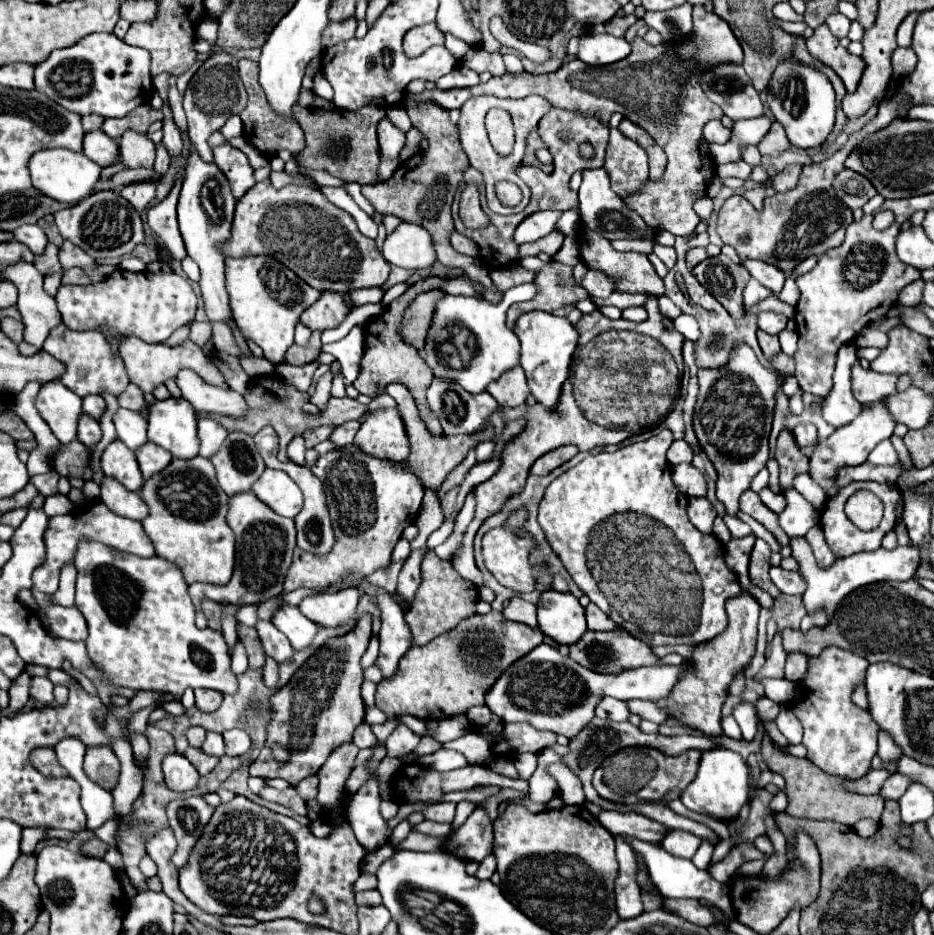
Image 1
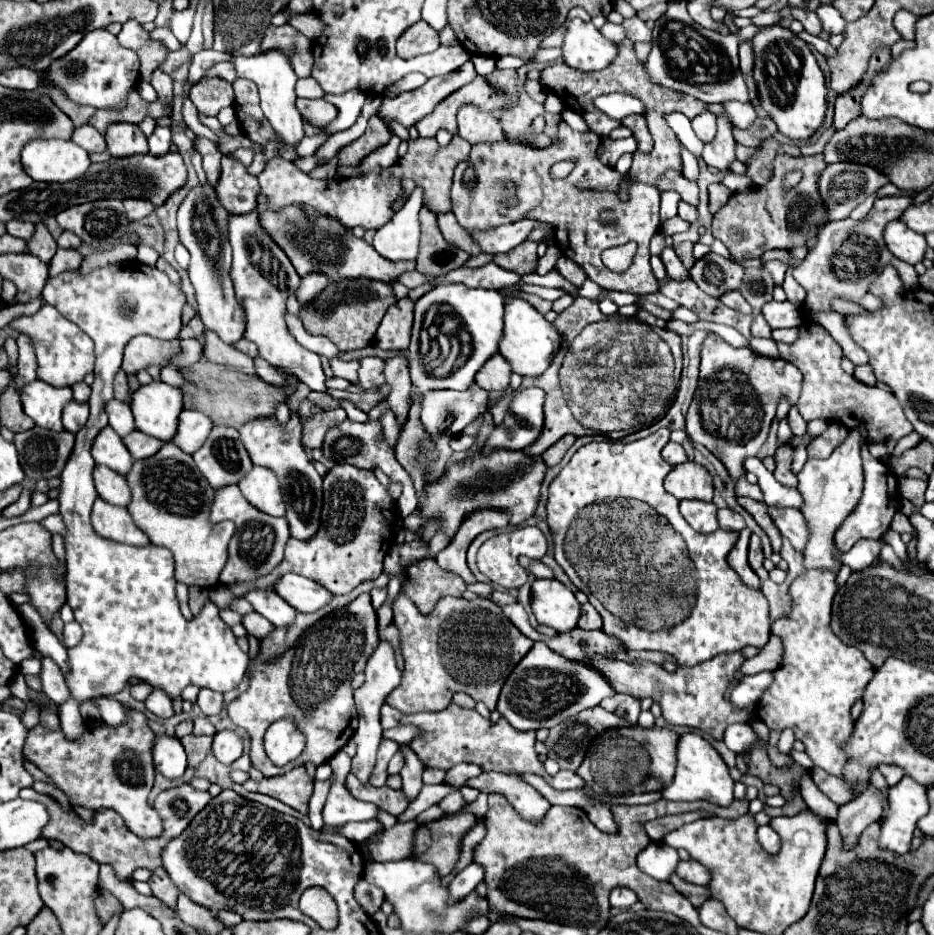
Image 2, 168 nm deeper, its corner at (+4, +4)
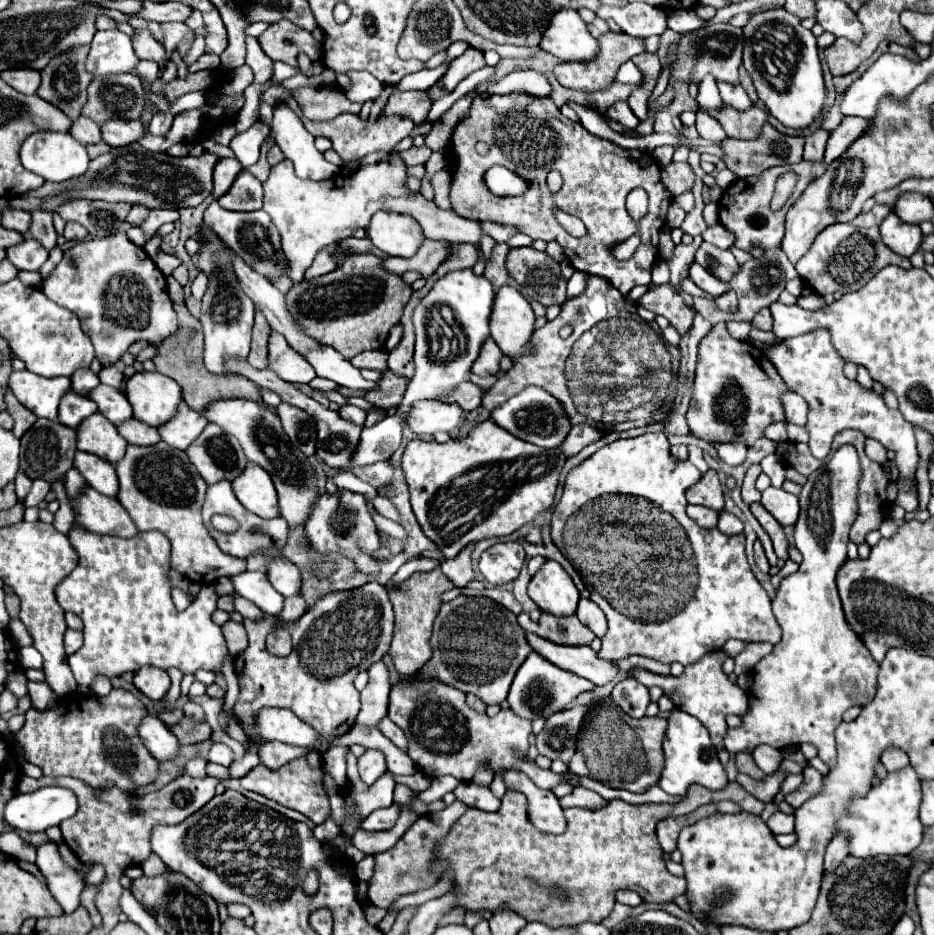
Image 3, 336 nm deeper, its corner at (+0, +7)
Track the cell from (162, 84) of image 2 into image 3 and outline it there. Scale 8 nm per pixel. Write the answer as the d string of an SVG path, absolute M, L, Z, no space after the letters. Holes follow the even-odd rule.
M134 29L132 43L134 43L134 53L140 59L150 59L150 61L156 61L158 65L164 63L164 47L154 39L152 31Z

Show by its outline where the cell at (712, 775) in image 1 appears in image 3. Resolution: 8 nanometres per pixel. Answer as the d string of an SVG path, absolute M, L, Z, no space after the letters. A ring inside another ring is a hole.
M672 709L670 717L668 717L668 727L666 727L662 747L664 747L664 769L662 769L658 785L666 793L686 795L688 787L694 785L694 783L704 785L712 791L718 791L718 789L726 787L728 779L726 779L724 767L718 761L716 749L714 749L708 733L706 733L706 727L698 719L682 713L680 709Z

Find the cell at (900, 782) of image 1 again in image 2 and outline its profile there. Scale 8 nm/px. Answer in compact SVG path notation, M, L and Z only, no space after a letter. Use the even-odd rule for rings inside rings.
M870 786L862 792L862 796L856 796L852 802L840 806L836 824L842 832L842 838L846 840L846 848L854 846L864 828L876 822L884 814L886 800L888 800L888 790Z

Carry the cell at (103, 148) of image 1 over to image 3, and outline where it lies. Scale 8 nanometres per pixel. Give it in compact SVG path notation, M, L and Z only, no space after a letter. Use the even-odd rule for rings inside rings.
M82 115L72 123L72 127L70 127L70 135L72 135L74 139L78 139L80 143L84 143L84 145L98 143L98 141L102 139L102 135L100 135L100 127L98 127L92 119L86 119L86 117L82 117Z

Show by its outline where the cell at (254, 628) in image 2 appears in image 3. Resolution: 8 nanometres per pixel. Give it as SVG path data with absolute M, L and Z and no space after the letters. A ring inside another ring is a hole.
M232 595L232 597L234 597L234 607L236 607L236 611L238 611L242 617L248 617L248 619L260 619L260 617L264 615L252 601L248 601L248 599L240 597L240 595Z

